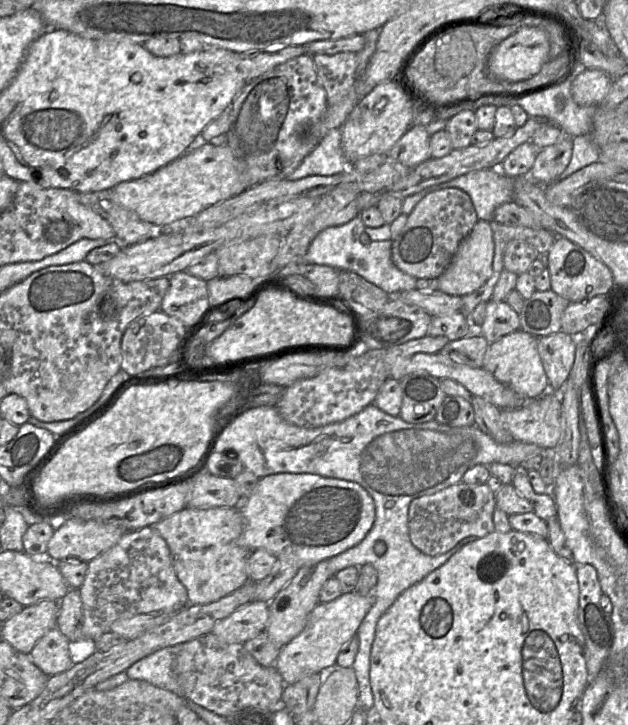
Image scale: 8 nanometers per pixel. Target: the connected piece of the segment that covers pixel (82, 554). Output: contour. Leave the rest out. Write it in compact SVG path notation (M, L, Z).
M67 518L56 525L46 558L59 562L77 558L88 563L113 547L126 531L107 523Z

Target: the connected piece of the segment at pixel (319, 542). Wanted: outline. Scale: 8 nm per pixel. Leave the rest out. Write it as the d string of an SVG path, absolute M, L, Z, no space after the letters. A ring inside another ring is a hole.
M279 473L260 478L252 494L247 499L243 499L237 507L239 507L244 518L244 530L237 540L237 544L239 546L250 551L264 549L276 556L278 556L282 551L292 551L300 561L301 567L303 565L313 565L337 556L338 554L360 543L370 531L374 523L376 513L372 497L358 483L309 473Z

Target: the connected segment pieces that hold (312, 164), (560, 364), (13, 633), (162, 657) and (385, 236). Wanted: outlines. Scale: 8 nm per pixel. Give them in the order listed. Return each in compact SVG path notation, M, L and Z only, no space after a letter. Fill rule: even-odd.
M335 128L325 135L288 179L296 181L311 175L335 175L344 172L349 166L350 163L342 148L341 129Z
M558 331L538 337L538 352L551 390L558 390L568 379L575 358L571 335Z
M42 600L3 622L2 639L16 650L30 654L36 643L53 627L59 613L59 601Z
M176 645L168 646L136 661L125 672L129 680L144 680L176 694L179 690L179 683L173 674L176 657Z
M358 215L343 225L328 227L321 231L311 242L304 257L304 263L326 265L339 271L354 272L387 294L399 294L416 289L417 279L402 272L393 263L390 237L390 229L372 230L371 227L364 225ZM364 231L371 239L369 245L363 245L360 241L360 236Z

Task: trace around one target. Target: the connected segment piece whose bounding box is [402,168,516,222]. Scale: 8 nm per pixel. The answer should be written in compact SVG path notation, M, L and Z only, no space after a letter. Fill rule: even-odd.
M499 168L468 172L445 183L405 196L402 213L409 215L418 202L431 192L458 188L470 196L478 219L490 222L498 206L513 200L514 178L516 177L502 173Z

